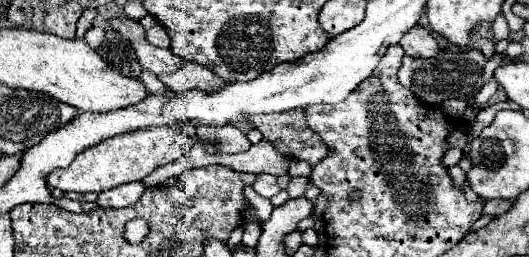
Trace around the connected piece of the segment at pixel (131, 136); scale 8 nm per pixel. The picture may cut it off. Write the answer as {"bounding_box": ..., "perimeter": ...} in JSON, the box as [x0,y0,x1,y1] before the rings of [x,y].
{"bounding_box":[47,128,195,192],"perimeter":[[[149,128],[141,132],[129,132],[125,136],[115,136],[113,140],[103,140],[95,148],[87,148],[83,154],[79,154],[71,166],[61,168],[57,172],[51,172],[47,178],[49,186],[63,190],[63,192],[103,192],[127,182],[143,180],[147,174],[151,174],[155,168],[169,164],[183,154],[189,152],[189,148],[195,142],[177,128]]]}

